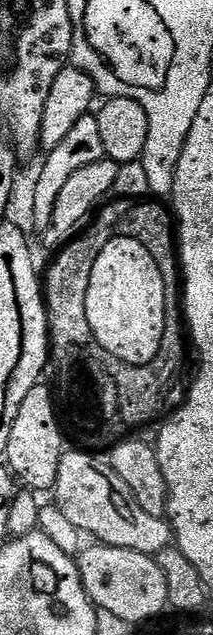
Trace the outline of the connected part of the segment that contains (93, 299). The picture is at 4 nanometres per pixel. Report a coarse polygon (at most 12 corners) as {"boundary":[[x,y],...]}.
{"boundary":[[117,234],[87,286],[87,322],[128,364],[159,354],[166,273]]}

